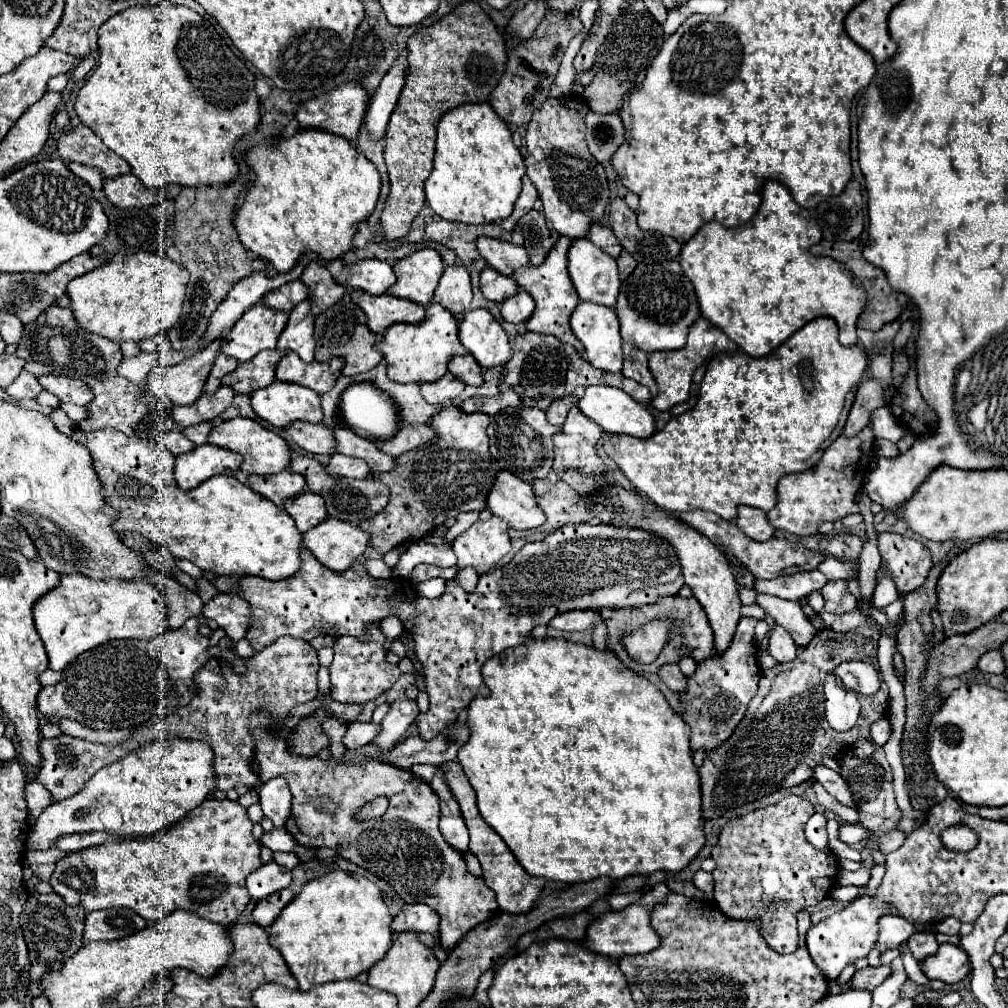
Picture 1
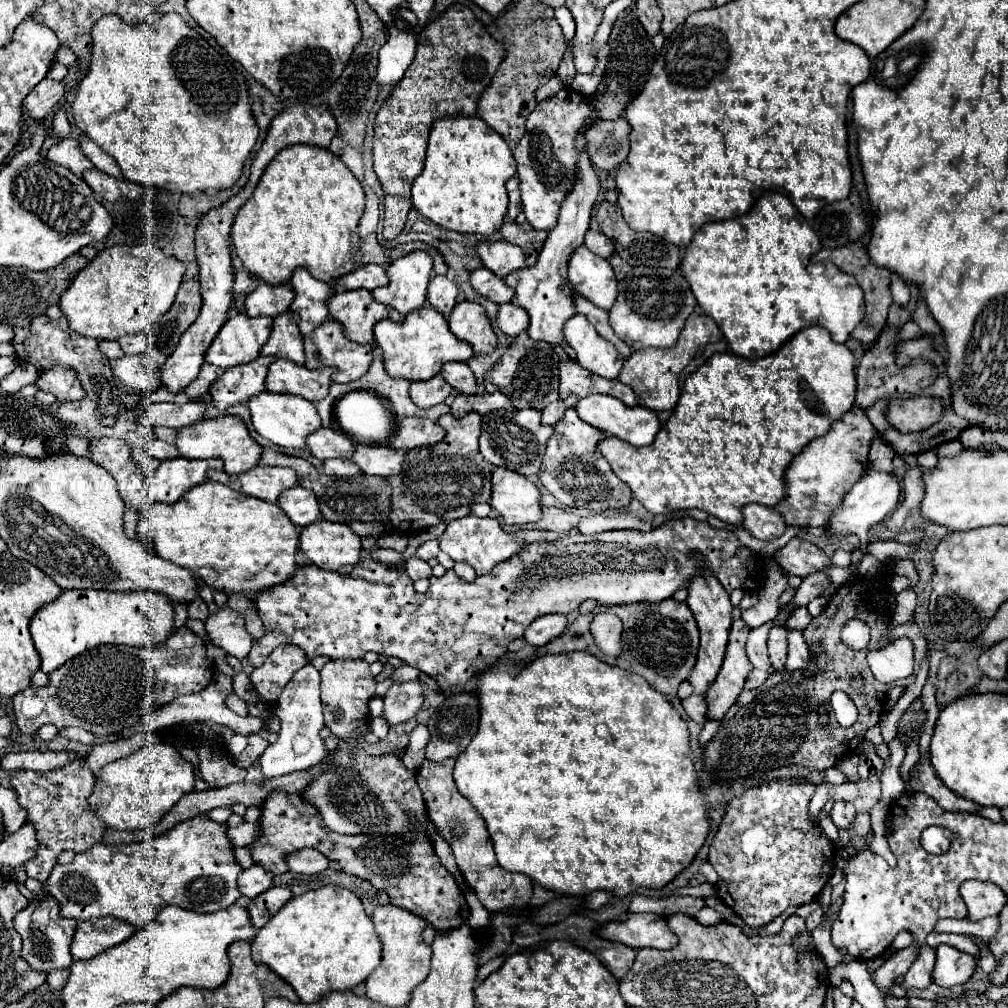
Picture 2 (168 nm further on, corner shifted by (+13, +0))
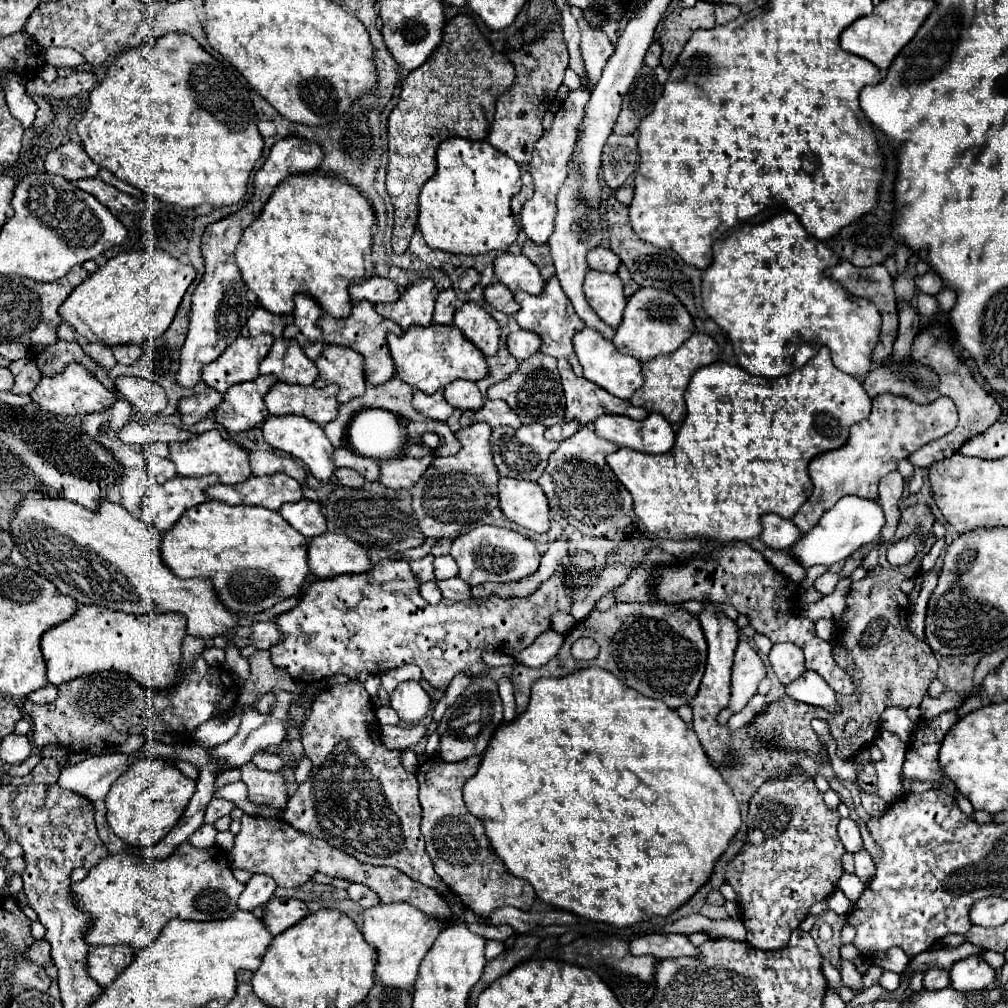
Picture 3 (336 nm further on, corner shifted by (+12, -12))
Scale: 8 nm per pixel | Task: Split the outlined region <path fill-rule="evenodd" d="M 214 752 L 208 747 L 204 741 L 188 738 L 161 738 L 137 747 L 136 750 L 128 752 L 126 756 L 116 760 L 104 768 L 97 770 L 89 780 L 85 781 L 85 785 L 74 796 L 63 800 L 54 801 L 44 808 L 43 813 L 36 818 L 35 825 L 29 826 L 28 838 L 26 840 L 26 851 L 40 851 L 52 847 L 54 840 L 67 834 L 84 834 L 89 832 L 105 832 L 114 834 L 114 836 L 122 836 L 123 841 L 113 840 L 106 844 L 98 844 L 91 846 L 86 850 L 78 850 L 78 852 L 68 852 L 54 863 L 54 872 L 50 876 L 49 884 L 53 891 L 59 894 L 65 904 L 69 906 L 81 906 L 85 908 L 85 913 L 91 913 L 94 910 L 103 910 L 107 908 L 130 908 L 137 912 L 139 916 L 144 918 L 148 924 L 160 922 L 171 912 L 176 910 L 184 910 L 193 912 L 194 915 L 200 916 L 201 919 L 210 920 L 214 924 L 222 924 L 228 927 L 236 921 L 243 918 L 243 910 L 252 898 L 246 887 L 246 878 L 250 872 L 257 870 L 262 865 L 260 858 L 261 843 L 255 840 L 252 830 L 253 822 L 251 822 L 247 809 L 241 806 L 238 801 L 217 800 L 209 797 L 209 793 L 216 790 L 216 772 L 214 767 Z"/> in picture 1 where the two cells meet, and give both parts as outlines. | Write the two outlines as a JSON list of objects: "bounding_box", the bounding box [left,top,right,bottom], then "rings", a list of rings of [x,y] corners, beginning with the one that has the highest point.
[{"bounding_box":[26,738,216,851],"rings":[[[161,738],[137,747],[120,760],[97,770],[74,796],[54,801],[44,808],[43,813],[36,818],[35,825],[29,826],[26,851],[49,849],[54,840],[67,834],[105,832],[126,838],[147,837],[163,832],[189,812],[196,811],[209,797],[209,793],[216,790],[214,758],[214,752],[208,744],[195,739]]]},{"bounding_box":[48,797,262,927],"rings":[[[207,797],[196,811],[189,812],[172,827],[156,835],[126,837],[123,841],[113,840],[86,850],[66,853],[54,863],[54,872],[48,882],[53,891],[65,900],[65,904],[81,906],[85,908],[85,913],[107,908],[130,908],[150,924],[160,922],[171,912],[184,910],[228,927],[243,918],[243,910],[252,899],[246,887],[247,875],[262,865],[262,845],[251,832],[253,826],[247,809],[238,801]]]}]

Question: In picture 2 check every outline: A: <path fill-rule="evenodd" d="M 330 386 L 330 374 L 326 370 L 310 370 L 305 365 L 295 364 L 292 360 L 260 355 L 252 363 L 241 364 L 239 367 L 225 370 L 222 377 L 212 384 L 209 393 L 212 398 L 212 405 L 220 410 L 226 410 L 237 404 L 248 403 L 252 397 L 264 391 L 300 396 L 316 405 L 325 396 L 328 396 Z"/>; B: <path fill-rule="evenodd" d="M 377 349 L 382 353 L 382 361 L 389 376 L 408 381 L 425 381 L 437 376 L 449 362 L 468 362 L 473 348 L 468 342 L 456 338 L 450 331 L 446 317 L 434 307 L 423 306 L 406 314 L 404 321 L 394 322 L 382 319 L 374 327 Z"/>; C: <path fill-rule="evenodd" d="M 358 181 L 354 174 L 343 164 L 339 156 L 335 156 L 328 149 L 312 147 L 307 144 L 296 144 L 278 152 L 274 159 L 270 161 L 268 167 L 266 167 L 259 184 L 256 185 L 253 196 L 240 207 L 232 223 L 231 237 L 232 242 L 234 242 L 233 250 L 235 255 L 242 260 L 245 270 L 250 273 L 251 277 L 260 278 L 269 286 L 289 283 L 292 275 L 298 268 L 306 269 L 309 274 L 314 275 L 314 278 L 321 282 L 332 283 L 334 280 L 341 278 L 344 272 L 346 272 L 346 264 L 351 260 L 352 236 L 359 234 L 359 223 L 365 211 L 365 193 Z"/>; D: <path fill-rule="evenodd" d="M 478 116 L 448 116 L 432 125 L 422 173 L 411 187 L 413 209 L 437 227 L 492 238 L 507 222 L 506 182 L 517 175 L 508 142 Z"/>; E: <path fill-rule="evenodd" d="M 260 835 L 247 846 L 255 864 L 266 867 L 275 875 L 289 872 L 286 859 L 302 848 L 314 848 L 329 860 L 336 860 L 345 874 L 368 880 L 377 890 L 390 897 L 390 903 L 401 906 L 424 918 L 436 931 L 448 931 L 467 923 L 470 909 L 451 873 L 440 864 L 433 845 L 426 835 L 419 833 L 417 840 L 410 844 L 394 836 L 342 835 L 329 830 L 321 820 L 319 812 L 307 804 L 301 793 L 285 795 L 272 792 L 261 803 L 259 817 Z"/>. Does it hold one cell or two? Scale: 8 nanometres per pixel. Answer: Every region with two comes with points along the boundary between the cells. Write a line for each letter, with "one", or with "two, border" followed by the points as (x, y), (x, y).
A: two, border (275, 359), (267, 367), (264, 381), (265, 390)
B: one
C: one
D: one
E: one

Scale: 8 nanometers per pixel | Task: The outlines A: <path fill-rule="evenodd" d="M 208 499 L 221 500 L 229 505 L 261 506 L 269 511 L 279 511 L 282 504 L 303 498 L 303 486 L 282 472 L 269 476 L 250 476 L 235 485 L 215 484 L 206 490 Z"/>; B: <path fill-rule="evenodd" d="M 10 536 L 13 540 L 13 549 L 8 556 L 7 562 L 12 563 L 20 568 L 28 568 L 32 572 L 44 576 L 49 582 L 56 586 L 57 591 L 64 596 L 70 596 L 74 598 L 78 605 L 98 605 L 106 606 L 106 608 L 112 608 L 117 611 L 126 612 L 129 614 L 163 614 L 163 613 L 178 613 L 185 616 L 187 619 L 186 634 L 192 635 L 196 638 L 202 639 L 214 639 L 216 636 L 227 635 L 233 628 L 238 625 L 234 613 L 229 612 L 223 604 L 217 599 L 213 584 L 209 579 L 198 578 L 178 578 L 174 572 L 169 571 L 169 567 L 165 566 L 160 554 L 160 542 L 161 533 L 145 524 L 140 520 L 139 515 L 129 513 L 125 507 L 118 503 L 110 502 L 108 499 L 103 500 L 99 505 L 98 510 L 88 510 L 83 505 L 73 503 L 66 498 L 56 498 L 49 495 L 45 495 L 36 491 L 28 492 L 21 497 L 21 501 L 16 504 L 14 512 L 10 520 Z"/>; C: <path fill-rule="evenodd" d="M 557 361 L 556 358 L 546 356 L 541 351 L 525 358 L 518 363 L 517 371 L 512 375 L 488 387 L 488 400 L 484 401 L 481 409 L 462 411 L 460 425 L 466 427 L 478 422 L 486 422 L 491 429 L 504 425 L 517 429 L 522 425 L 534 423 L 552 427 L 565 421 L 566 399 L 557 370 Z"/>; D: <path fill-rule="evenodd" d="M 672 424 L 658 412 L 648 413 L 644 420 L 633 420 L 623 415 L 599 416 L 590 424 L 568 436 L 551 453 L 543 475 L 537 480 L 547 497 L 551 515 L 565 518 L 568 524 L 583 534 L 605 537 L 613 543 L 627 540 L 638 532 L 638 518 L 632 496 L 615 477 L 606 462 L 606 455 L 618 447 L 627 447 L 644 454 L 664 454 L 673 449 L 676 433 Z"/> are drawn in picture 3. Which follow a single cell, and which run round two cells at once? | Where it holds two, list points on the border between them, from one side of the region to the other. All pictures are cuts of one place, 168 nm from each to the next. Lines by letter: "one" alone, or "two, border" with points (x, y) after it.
A: one
B: one
C: two, border (488, 399), (502, 399), (520, 419), (522, 424)
D: two, border (592, 422), (593, 429), (598, 435), (618, 446)

